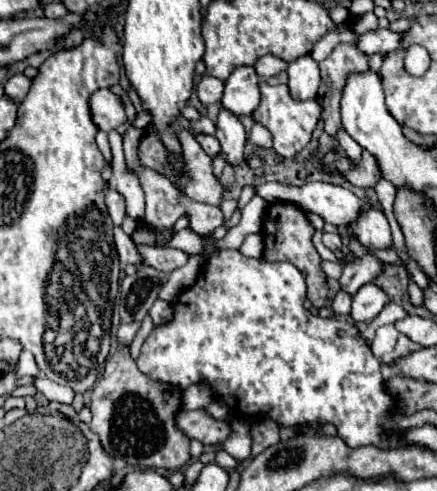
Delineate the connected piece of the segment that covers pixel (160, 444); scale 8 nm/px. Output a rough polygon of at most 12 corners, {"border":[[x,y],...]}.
{"border":[[116,348],[90,430],[128,466],[180,470],[182,390]]}

